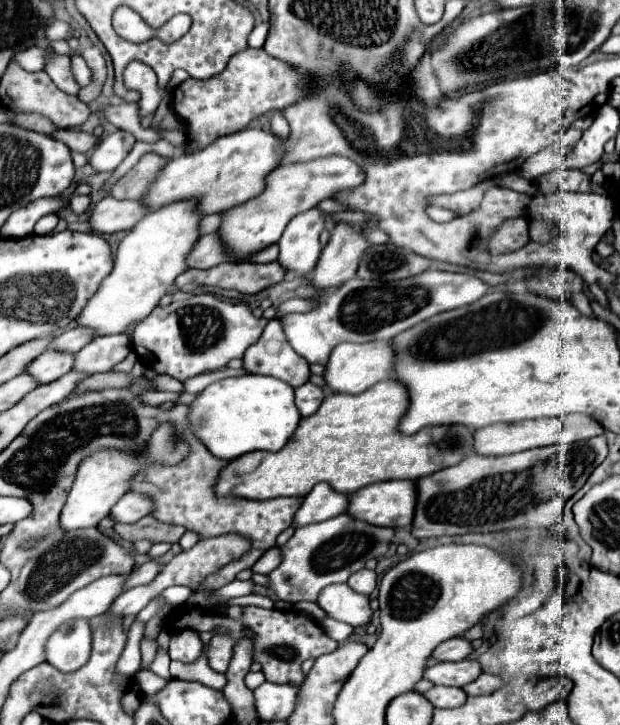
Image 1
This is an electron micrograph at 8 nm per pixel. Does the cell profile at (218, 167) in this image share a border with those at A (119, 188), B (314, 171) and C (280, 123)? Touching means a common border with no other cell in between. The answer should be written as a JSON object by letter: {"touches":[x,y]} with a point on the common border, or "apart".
{"A":{"touches":[154,179]},"B":{"touches":[257,194]},"C":{"touches":[278,135]}}

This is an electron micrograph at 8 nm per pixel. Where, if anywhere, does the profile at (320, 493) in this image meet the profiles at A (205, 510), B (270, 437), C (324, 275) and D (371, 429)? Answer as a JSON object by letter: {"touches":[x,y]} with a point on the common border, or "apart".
{"A":{"touches":[296,511]},"B":"apart","C":"apart","D":{"touches":[330,486]}}

